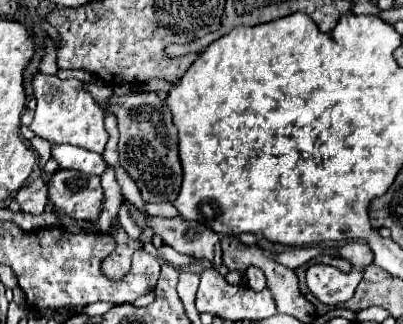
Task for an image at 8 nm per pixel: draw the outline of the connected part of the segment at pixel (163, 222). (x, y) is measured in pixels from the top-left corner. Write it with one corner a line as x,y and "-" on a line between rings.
124,201
128,207
130,217
136,221
136,225
144,231
146,227
154,231
166,245
174,247
178,253
190,255
194,259
206,259
214,263
216,267
222,265
222,249
220,249
220,237
212,233
206,225
200,225
198,221
184,221
182,217
154,217
148,213
138,211
130,201

